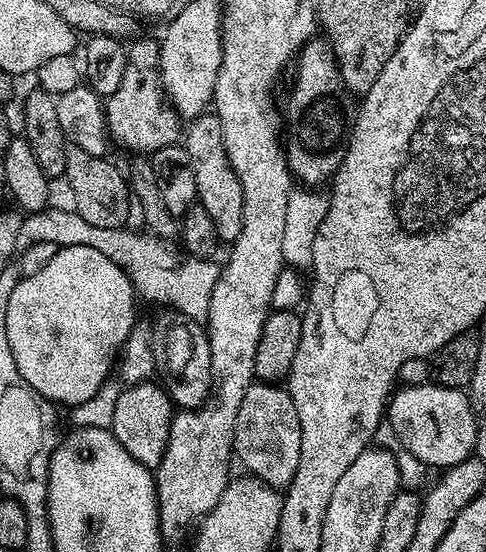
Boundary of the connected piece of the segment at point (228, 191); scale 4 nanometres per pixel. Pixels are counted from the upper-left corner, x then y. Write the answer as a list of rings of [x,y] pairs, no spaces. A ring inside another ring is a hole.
[[[203,113],[189,120],[184,131],[184,146],[190,158],[190,168],[196,177],[197,206],[203,207],[212,217],[212,225],[216,225],[216,233],[223,244],[233,244],[236,237],[240,237],[240,229],[244,221],[244,189],[240,189],[240,177],[232,169],[224,149],[224,132],[220,130],[218,116],[213,113]]]

